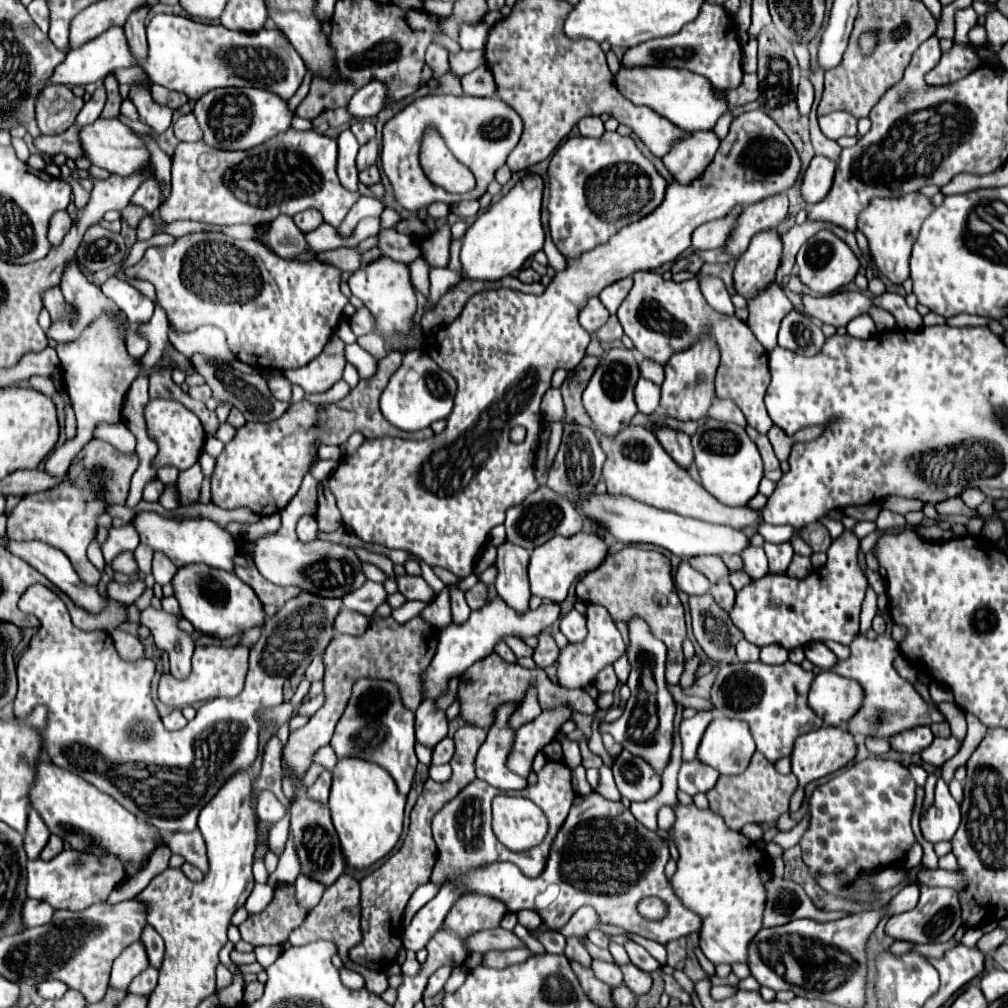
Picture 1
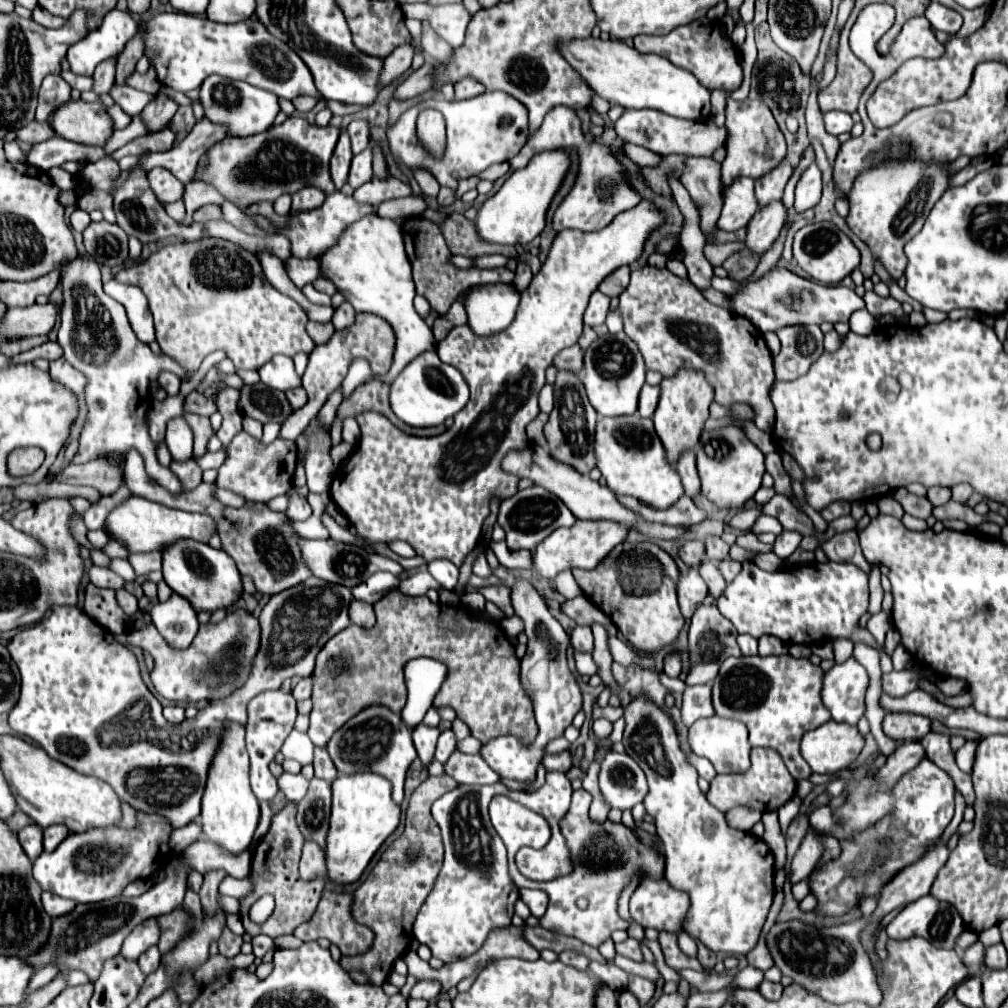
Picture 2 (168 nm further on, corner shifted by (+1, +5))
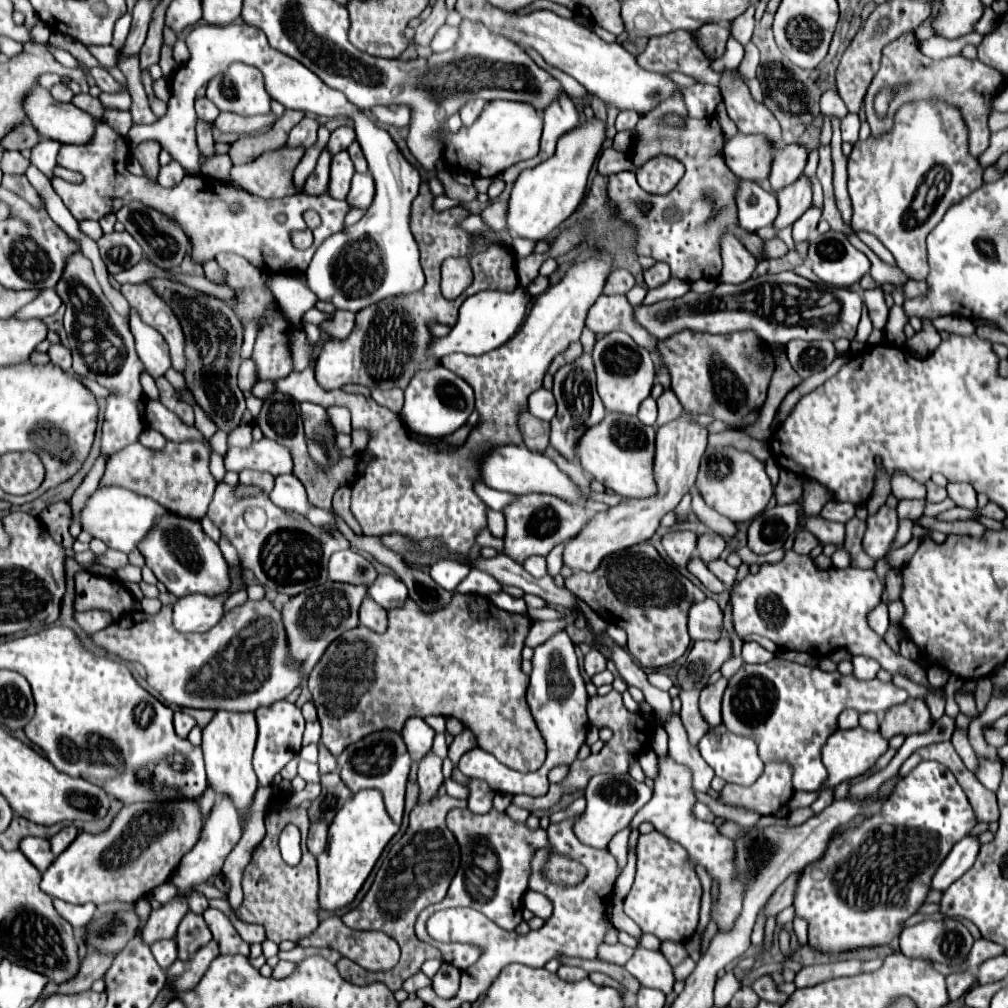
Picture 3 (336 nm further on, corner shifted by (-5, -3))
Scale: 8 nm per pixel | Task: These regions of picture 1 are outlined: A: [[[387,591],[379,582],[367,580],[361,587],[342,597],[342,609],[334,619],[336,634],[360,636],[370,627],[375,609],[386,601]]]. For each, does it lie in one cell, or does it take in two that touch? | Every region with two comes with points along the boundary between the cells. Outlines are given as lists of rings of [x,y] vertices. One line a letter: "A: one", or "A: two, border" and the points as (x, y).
A: two, border (342, 608), (356, 610), (370, 618)

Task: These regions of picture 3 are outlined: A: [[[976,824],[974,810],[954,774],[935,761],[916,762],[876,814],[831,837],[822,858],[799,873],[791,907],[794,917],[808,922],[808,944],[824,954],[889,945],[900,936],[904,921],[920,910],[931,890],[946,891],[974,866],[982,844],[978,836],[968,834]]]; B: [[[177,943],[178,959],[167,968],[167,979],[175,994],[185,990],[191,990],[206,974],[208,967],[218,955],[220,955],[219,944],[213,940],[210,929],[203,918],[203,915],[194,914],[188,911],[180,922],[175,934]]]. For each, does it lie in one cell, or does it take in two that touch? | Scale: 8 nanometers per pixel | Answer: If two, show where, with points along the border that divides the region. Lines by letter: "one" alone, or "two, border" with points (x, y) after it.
A: two, border (967, 836), (965, 835), (949, 851), (934, 872), (930, 881), (931, 889)
B: two, border (212, 940), (210, 939), (199, 947), (186, 959), (178, 959)

